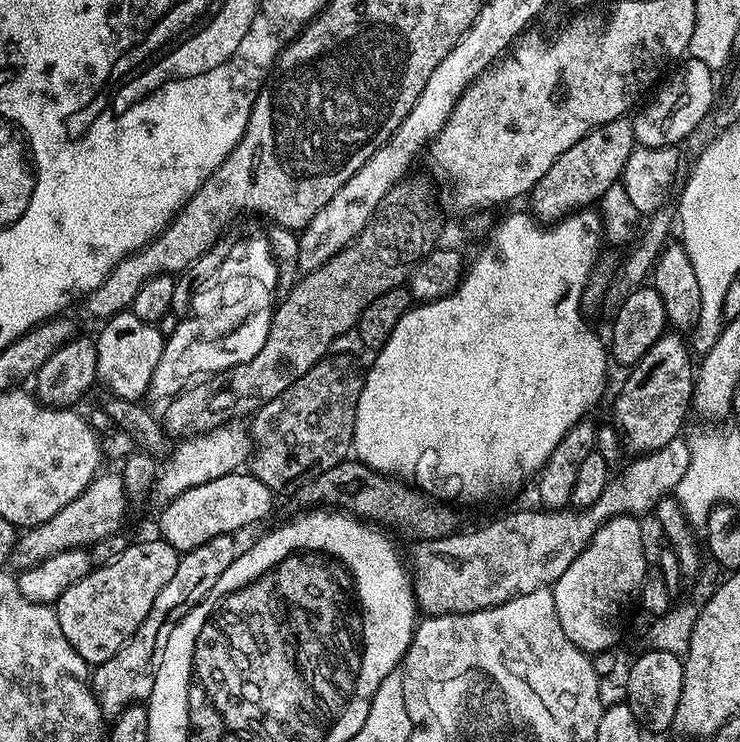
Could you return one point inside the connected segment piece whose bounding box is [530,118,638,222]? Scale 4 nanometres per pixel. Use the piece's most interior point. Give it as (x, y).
(579, 179)

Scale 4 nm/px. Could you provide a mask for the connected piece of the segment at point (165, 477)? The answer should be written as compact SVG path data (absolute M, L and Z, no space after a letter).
M243 423L223 424L220 428L210 430L201 436L181 439L177 443L180 445L173 452L171 449L167 453L155 479L154 493L156 492L160 502L172 500L194 486L202 486L202 482L210 482L214 478L222 478L226 474L243 469L253 455L254 441L249 429L245 425L243 428L240 424Z

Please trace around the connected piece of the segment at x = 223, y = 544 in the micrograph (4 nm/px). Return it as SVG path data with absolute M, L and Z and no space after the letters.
M232 534L210 538L210 542L183 553L178 562L178 570L174 570L170 582L166 582L158 598L154 598L154 606L150 606L146 622L138 626L138 630L126 642L126 646L122 646L122 650L114 654L114 658L91 669L92 693L96 696L105 717L115 718L122 710L126 710L126 706L147 701L154 690L154 665L157 663L158 653L163 649L174 626L182 622L182 618L186 618L186 614L190 614L194 606L198 606L208 597L210 590L214 590L214 582L218 582L218 578L228 569L230 562L234 562L238 555L236 539L237 537Z

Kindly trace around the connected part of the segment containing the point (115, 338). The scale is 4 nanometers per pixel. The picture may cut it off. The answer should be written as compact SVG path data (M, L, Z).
M130 310L118 312L103 321L100 336L95 337L98 350L98 370L96 379L105 389L127 400L140 400L148 396L150 380L154 370L158 370L158 360L166 339L165 333L154 324L147 324Z

